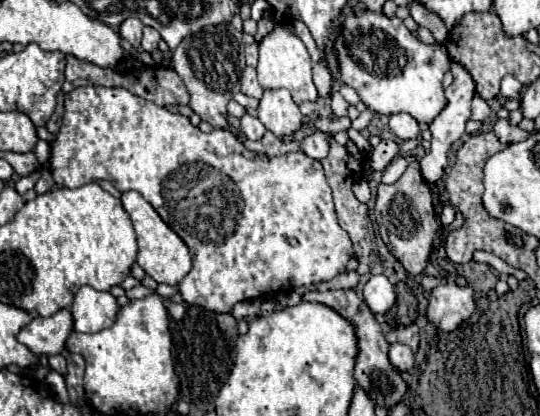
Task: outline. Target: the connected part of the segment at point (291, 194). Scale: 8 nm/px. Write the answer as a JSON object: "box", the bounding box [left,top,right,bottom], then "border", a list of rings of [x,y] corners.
{"box":[48,85,354,313],"border":[[[86,85],[86,87],[78,87],[72,93],[68,93],[66,103],[64,103],[64,123],[62,123],[56,139],[50,143],[50,149],[52,149],[52,157],[50,157],[48,169],[50,169],[56,185],[76,189],[76,187],[82,187],[82,185],[92,183],[92,181],[108,179],[122,193],[134,189],[134,191],[142,193],[142,197],[158,211],[158,215],[184,239],[184,243],[190,247],[190,251],[194,255],[194,265],[192,265],[190,273],[180,281],[178,287],[180,287],[182,299],[190,305],[200,305],[200,307],[206,307],[206,309],[218,311],[218,313],[230,313],[238,301],[260,299],[260,295],[264,295],[264,297],[276,295],[280,291],[290,291],[290,289],[296,289],[300,285],[312,285],[312,283],[328,281],[328,279],[336,277],[338,273],[346,271],[346,263],[354,257],[352,241],[350,241],[348,233],[338,225],[338,219],[334,213],[334,203],[332,203],[332,191],[330,191],[330,185],[324,177],[324,169],[322,169],[320,161],[316,161],[304,153],[288,153],[282,157],[248,159],[242,155],[242,143],[228,129],[214,129],[212,133],[202,133],[198,127],[194,127],[190,123],[188,117],[184,117],[180,113],[170,113],[166,107],[160,107],[152,101],[146,101],[146,99],[130,93],[128,89]]]}

